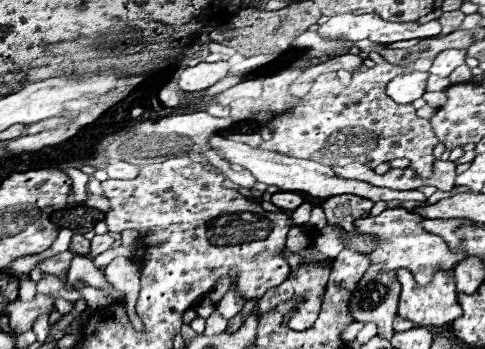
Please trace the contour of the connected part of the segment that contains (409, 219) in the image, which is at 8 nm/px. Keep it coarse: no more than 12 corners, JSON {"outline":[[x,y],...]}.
{"outline":[[387,208],[359,220],[375,232],[371,264],[417,280],[453,270],[467,254],[425,232],[423,216]]}

